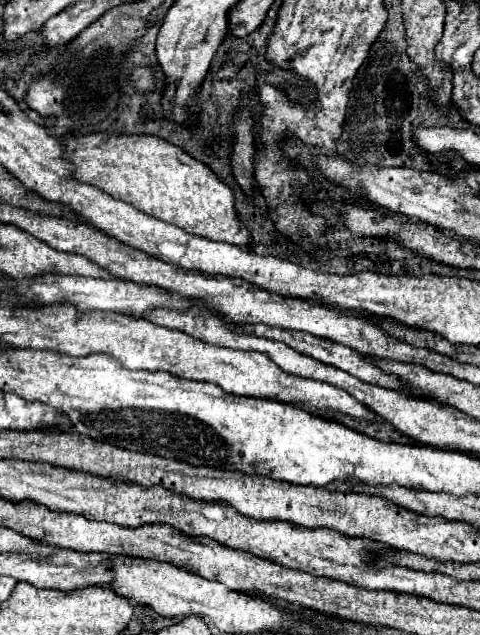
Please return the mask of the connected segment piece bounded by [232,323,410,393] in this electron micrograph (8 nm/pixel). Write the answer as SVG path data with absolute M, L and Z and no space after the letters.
M258 323L258 325L232 325L234 329L238 329L238 331L246 331L246 333L256 333L256 335L260 335L260 337L268 337L268 339L276 339L276 341L282 341L282 343L286 343L288 347L292 347L292 349L296 349L298 353L304 353L304 355L308 355L308 357L312 357L312 359L318 359L318 361L322 361L322 363L326 363L326 365L332 365L332 367L338 367L338 369L342 369L342 371L346 371L346 373L350 373L350 375L356 375L360 381L366 381L366 383L374 383L374 385L382 385L382 387L388 387L388 389L400 389L400 391L410 391L410 389L406 389L404 387L404 383L400 383L400 379L396 379L396 377L392 377L392 375L386 375L386 373L382 373L376 365L372 365L370 361L364 361L364 355L360 355L358 351L352 351L352 349L348 349L348 347L344 347L344 345L336 345L336 343L332 343L332 341L328 341L328 339L320 339L320 337L314 337L314 335L308 335L308 333L302 333L302 331L284 331L284 329L278 329L278 327L268 327L268 325L262 325L262 323Z

